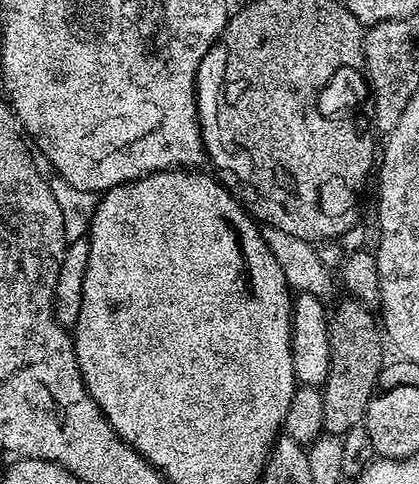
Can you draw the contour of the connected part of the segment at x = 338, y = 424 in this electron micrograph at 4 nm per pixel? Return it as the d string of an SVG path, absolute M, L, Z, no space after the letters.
M344 298L336 309L334 307L331 309L328 317L328 337L330 338L330 374L322 386L324 432L330 436L343 437L345 432L364 423L366 406L376 390L378 374L386 363L385 345L382 343L381 325L373 309L351 298Z

